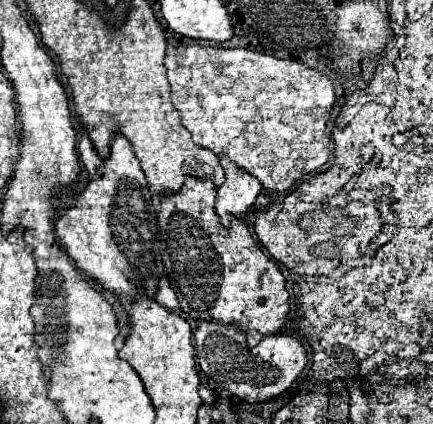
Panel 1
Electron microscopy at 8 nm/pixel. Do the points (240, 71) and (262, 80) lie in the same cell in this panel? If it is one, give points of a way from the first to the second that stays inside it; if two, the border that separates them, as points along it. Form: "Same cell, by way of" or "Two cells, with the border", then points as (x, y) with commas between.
Same cell, by way of (253, 72)

